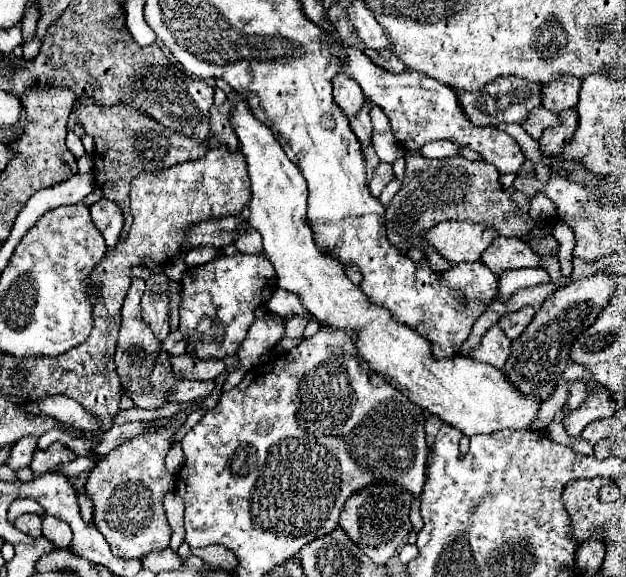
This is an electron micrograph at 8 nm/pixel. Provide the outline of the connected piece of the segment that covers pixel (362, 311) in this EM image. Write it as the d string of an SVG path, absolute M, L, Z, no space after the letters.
M224 80L216 82L232 102L230 122L240 140L240 152L246 158L252 182L252 200L248 204L248 222L264 238L264 250L276 268L278 286L300 294L304 306L320 322L332 328L358 330L356 348L370 362L372 370L392 382L420 408L436 414L446 424L462 430L466 436L492 434L496 430L538 430L538 410L542 400L534 394L520 392L500 368L454 356L444 360L430 358L430 342L404 324L392 320L388 310L368 304L366 296L344 274L342 266L326 256L316 244L306 222L308 190L298 166L286 158L286 152L274 132L254 118L248 102Z

